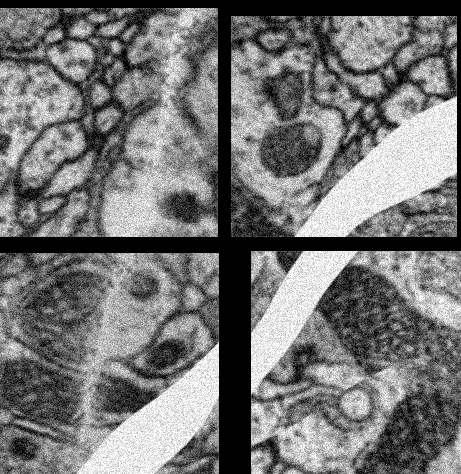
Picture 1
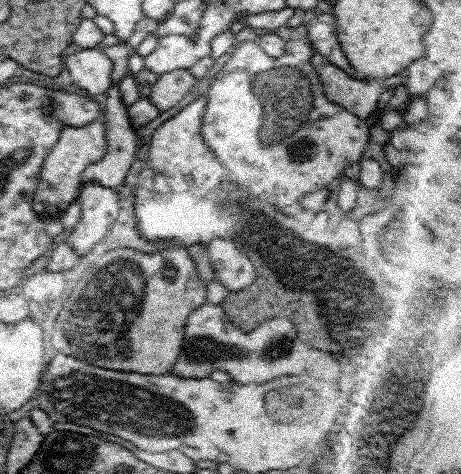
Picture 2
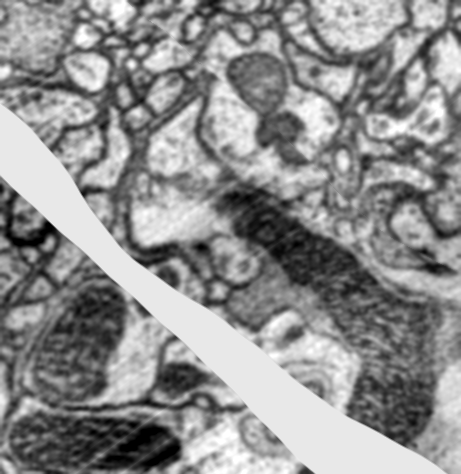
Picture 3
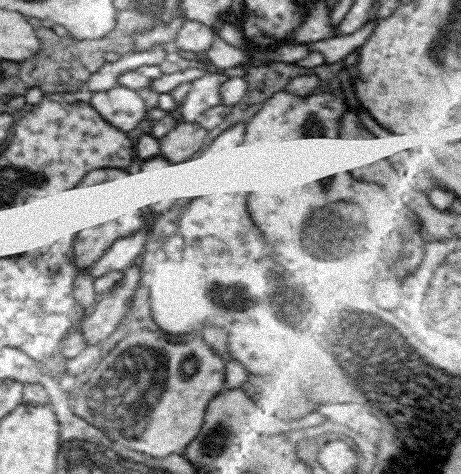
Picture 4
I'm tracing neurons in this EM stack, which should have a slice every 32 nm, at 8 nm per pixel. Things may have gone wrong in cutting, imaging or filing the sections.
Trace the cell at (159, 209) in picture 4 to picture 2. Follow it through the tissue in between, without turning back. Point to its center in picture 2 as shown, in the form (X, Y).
(144, 112)

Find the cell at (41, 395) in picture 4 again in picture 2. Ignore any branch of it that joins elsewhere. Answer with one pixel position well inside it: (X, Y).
(12, 309)

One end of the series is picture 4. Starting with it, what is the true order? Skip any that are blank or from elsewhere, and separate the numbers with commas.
4, 1, 3, 2

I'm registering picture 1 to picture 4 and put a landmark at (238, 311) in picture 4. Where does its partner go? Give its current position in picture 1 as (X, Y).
(190, 224)

